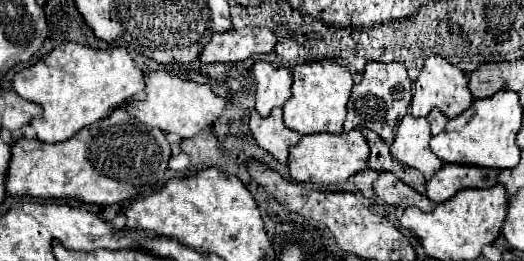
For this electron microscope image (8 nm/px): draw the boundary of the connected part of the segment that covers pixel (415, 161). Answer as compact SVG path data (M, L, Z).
M405 115L397 127L397 137L391 143L391 153L395 159L419 169L425 179L429 179L443 167L443 161L429 149L429 139L429 121L425 117L415 119L413 115Z

